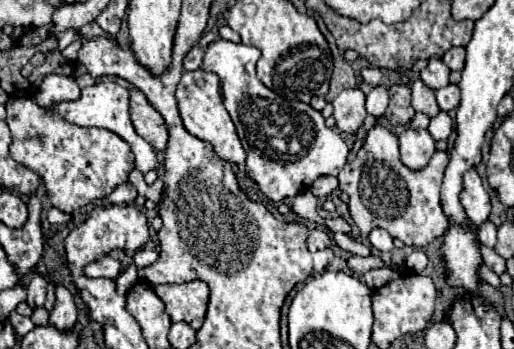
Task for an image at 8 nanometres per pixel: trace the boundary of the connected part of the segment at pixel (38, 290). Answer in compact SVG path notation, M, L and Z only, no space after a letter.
M36 273L26 291L28 291L26 303L30 307L42 307L44 305L44 299L46 299L46 279L40 273Z

